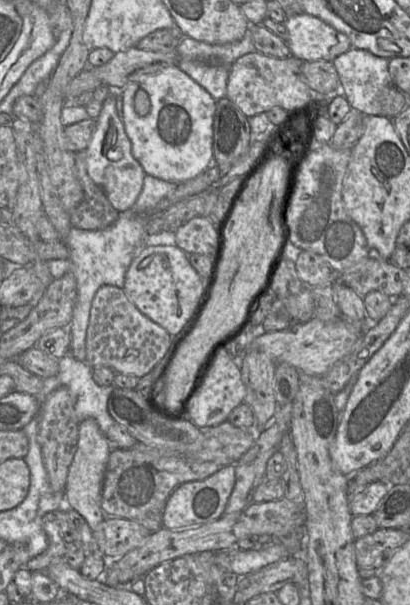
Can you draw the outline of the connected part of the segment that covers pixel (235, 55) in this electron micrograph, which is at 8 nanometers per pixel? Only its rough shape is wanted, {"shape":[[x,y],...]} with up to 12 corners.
{"shape":[[250,33],[209,44],[183,37],[177,65],[215,100],[233,63],[254,51]]}

